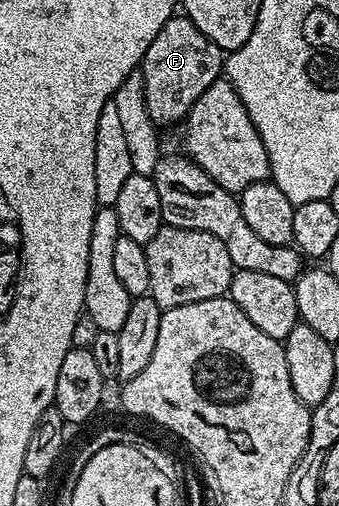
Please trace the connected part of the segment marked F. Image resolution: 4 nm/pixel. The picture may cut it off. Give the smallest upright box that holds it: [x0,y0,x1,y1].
[142,16,226,128]

